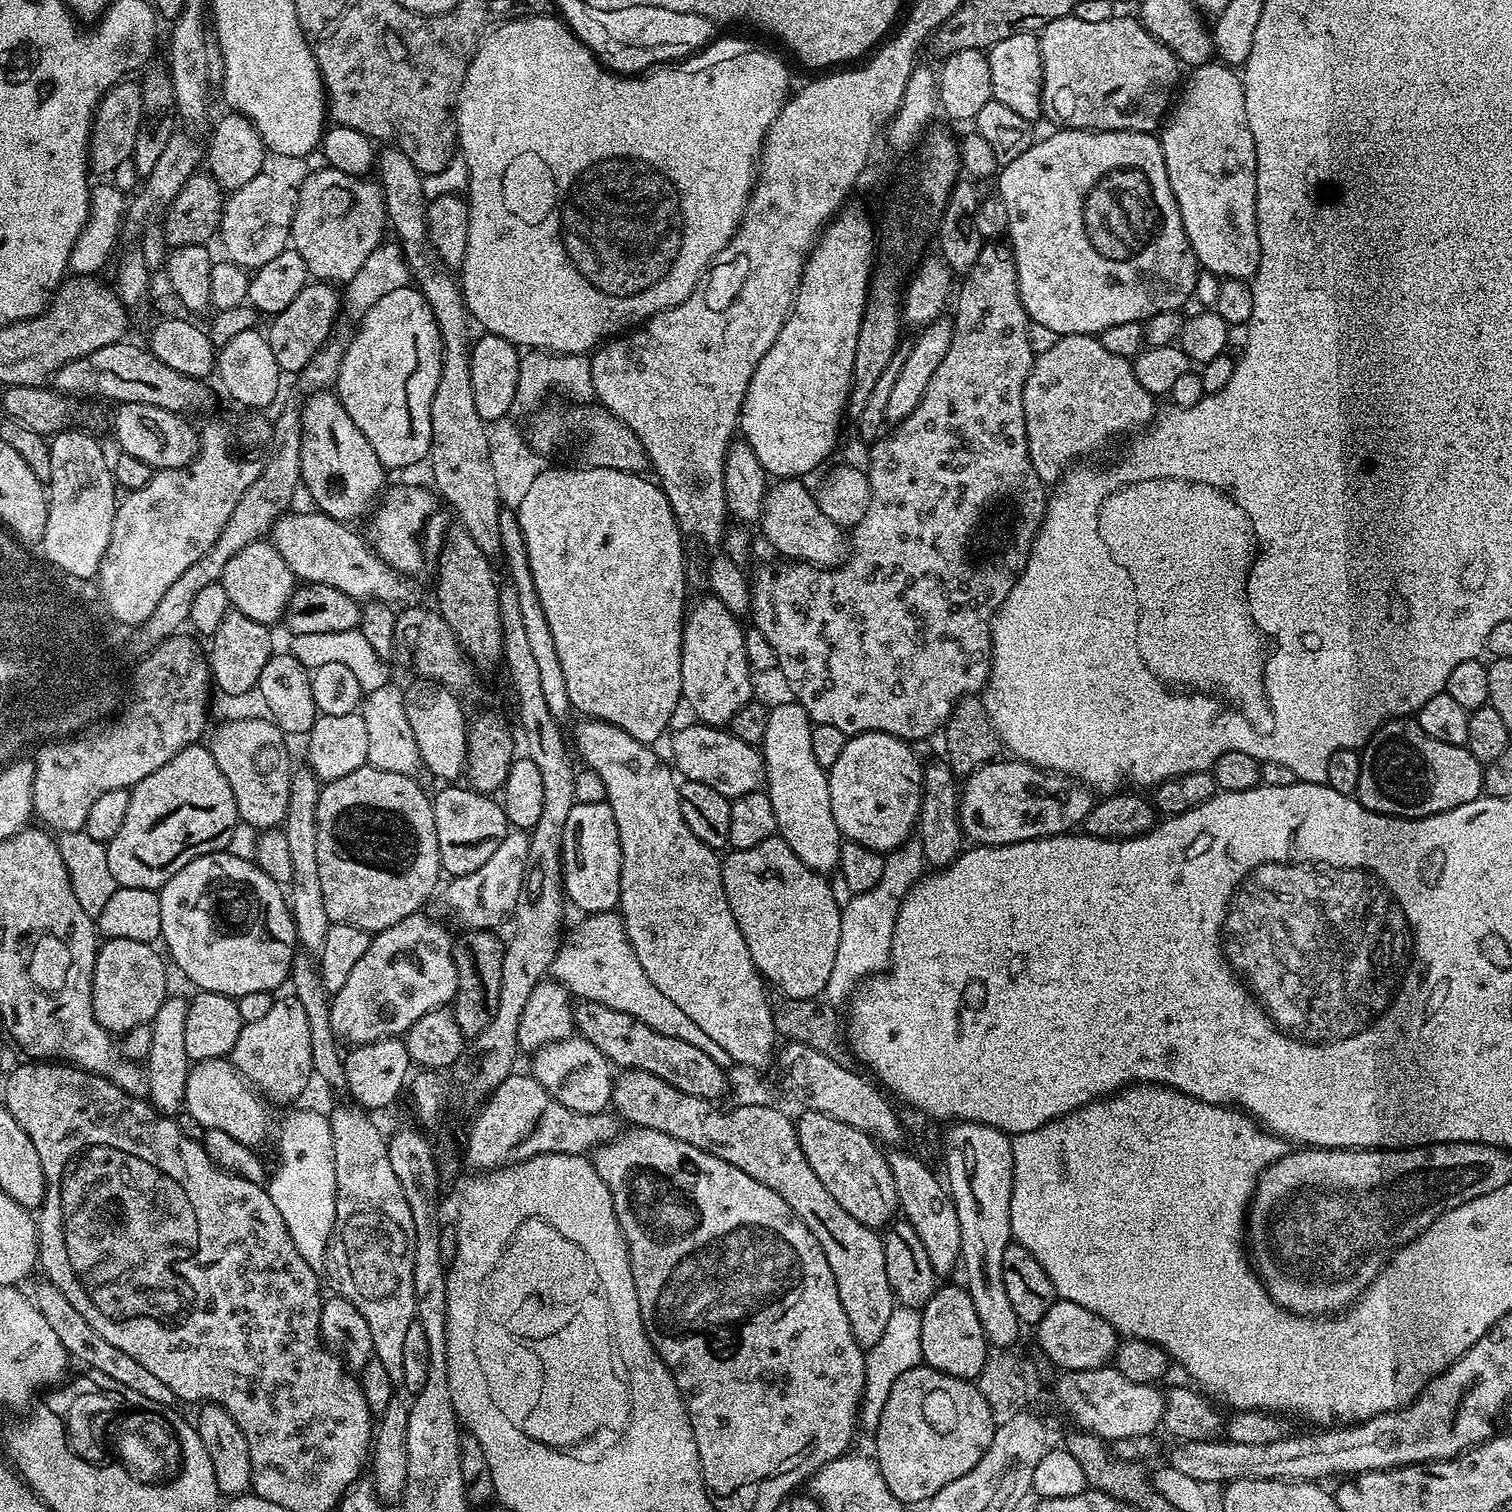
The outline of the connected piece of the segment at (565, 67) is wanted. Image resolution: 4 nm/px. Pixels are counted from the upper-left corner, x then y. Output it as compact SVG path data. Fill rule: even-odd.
M525 14L518 20L495 25L472 55L460 87L460 99L456 102L458 148L468 167L466 199L470 218L470 234L458 283L469 317L475 323L477 320L485 333L506 338L521 350L578 355L591 353L613 334L639 326L656 313L690 298L706 269L740 226L758 176L764 135L789 95L788 68L772 52L764 56L742 56L703 70L694 70L686 62L680 62L625 78L603 67L563 19L555 15Z

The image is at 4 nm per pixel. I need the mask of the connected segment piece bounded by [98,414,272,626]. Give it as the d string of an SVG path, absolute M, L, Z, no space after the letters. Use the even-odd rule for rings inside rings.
M264 414L240 415L244 416L232 416L229 420L212 420L204 429L201 427L198 432L200 437L200 450L189 464L181 468L161 468L153 471L150 482L146 486L127 493L127 495L117 503L116 517L114 518L114 526L110 534L110 542L106 546L106 554L102 558L100 571L98 573L99 593L108 594L109 604L112 605L116 622L139 626L145 624L149 618L152 617L154 614L154 606L158 606L158 602L162 602L162 594L166 594L166 590L170 590L170 586L174 586L174 581L178 578L182 578L182 574L186 570L190 570L190 566L194 566L194 562L198 562L198 558L202 558L202 554L206 554L206 550L210 550L210 546L214 546L214 542L222 534L222 530L226 526L230 514L234 514L234 506L238 506L238 498L242 498L246 486L250 486L250 482L254 482L254 478L258 478L262 457L265 455L266 449L269 447L272 439L272 425L269 417L264 417L267 416Z

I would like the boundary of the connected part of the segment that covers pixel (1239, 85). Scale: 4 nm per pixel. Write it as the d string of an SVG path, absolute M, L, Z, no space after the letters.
M1221 62L1198 64L1189 72L1192 73L1189 74L1188 81L1186 81L1186 76L1158 132L1158 139L1162 146L1162 158L1166 162L1166 174L1170 178L1170 190L1178 202L1182 226L1186 230L1186 238L1190 242L1192 253L1196 255L1197 265L1203 271L1205 268L1206 271L1213 272L1216 278L1251 281L1253 274L1258 270L1260 243L1258 242L1258 222L1256 221L1256 151L1254 150L1254 134L1250 134L1250 122L1246 122L1244 81L1241 73L1235 67L1229 67Z

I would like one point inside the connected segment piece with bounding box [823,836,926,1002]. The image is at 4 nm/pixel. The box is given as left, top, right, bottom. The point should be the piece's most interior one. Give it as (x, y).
(868, 919)

